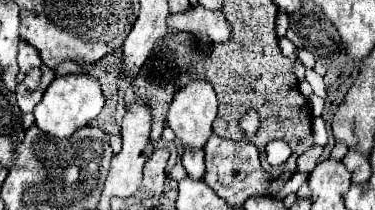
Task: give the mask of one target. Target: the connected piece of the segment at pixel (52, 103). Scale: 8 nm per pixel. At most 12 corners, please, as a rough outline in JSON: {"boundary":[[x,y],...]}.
{"boundary":[[88,74],[54,78],[34,108],[36,126],[66,138],[102,110]]}

